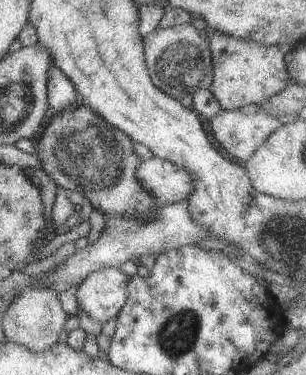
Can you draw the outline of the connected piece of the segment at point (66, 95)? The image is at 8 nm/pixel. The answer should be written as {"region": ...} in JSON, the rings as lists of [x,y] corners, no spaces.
{"region":[[[54,64],[48,69],[48,103],[55,113],[64,111],[66,107],[78,107],[80,98],[72,82]]]}

